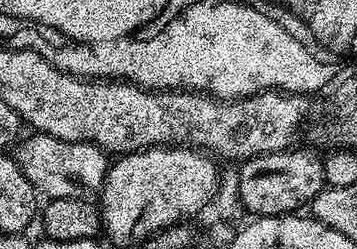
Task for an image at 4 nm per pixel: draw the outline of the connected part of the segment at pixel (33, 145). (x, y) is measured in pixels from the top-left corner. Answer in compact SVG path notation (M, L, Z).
M39 132L30 136L17 145L16 159L23 174L41 195L56 199L89 197L107 181L110 160L96 145L58 140Z

